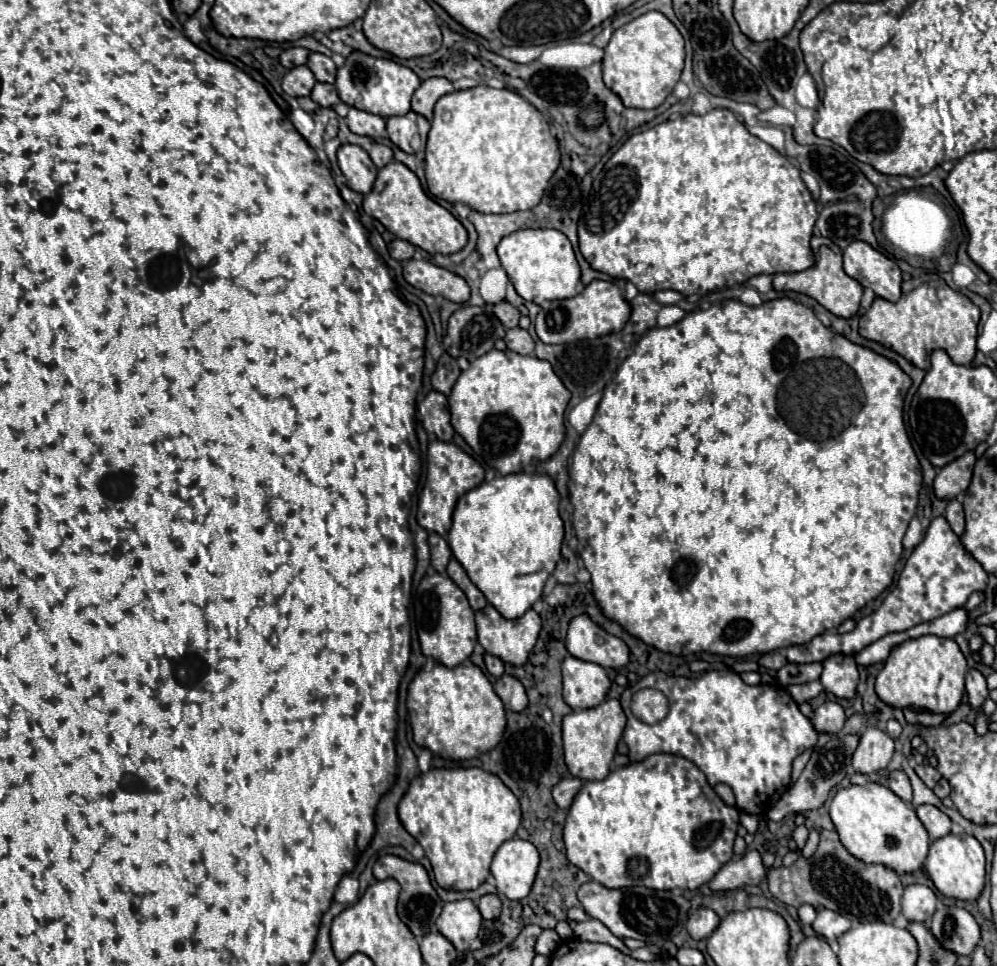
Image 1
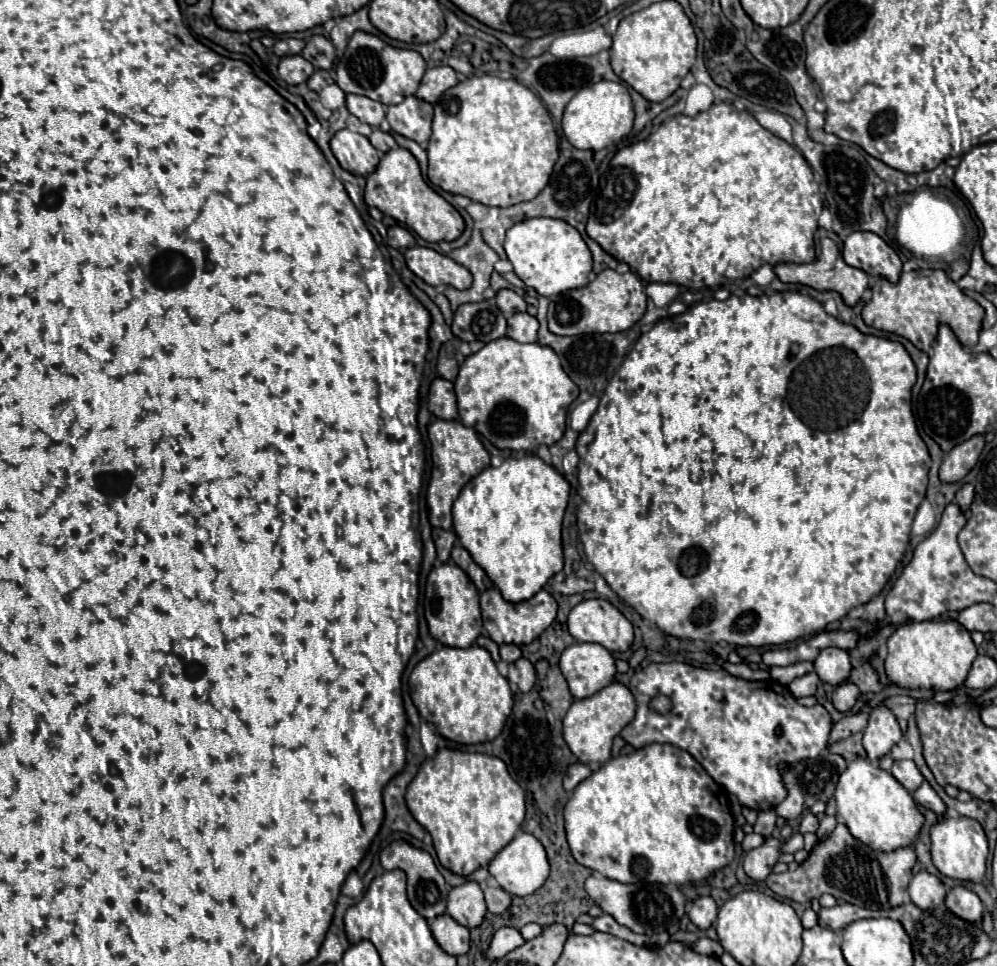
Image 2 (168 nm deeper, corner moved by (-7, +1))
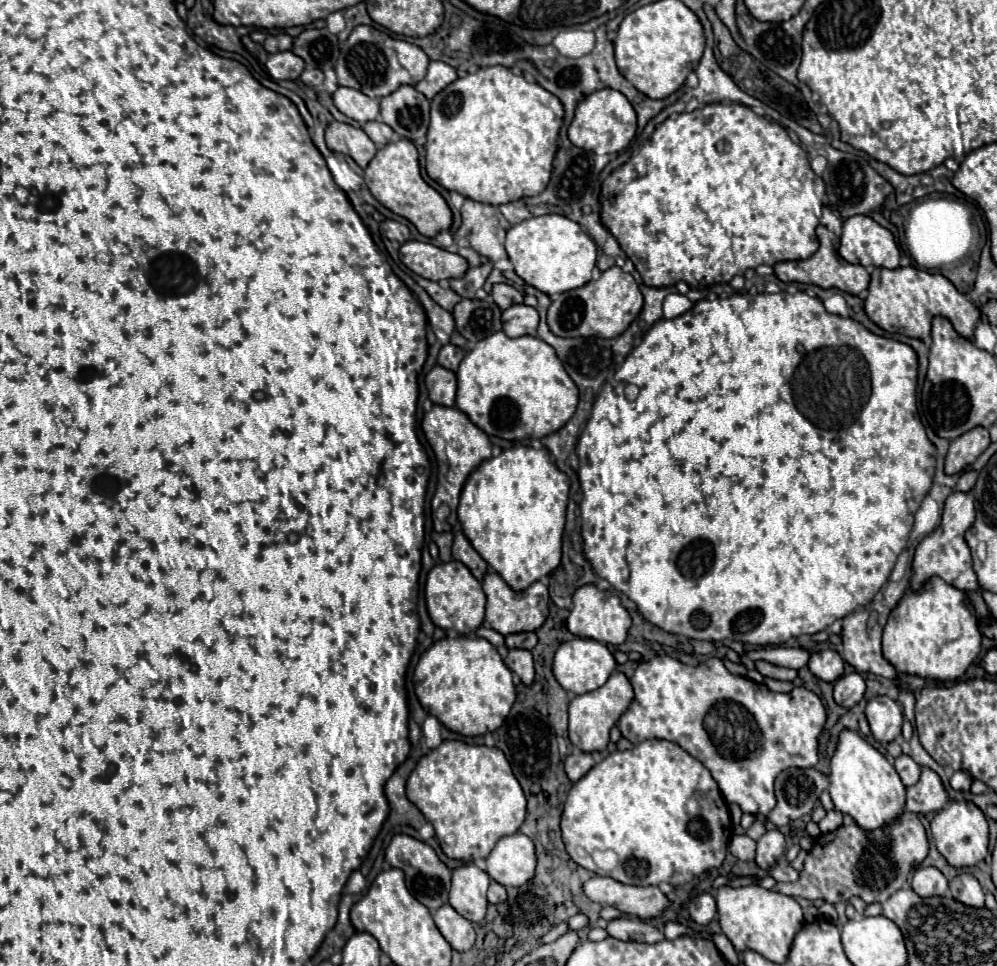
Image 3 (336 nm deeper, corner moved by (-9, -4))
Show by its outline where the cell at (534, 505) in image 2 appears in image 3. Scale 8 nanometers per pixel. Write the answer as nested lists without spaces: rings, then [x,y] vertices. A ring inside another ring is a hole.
[[[516,444],[502,450],[498,456],[484,460],[470,472],[460,494],[458,520],[466,538],[488,562],[488,566],[496,570],[504,578],[504,582],[512,586],[512,590],[524,590],[524,586],[530,586],[532,582],[550,574],[560,564],[560,540],[564,532],[568,492],[568,478],[552,464],[548,448],[542,446],[540,450],[534,450],[532,446]]]

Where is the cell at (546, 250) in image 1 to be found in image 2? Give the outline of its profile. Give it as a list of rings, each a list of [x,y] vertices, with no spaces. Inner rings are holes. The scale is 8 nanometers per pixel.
[[[532,217],[516,223],[506,231],[504,249],[508,261],[514,265],[514,273],[536,293],[550,297],[570,289],[582,289],[588,285],[588,273],[592,271],[592,255],[580,233],[558,219]]]

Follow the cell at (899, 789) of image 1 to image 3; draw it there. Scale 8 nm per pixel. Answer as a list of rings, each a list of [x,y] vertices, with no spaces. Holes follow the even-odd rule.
[[[900,754],[900,756],[896,758],[894,768],[898,770],[904,786],[912,786],[912,784],[916,784],[918,778],[920,778],[920,766],[918,766],[910,756],[906,756],[906,754]]]

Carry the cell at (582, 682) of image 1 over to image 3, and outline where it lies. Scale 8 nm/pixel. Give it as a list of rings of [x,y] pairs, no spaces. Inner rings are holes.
[[[576,636],[574,640],[562,642],[560,648],[554,654],[554,664],[552,664],[552,674],[558,680],[558,684],[570,692],[570,694],[586,694],[588,690],[600,688],[608,676],[616,670],[616,660],[612,652],[598,640],[592,638],[580,638]]]

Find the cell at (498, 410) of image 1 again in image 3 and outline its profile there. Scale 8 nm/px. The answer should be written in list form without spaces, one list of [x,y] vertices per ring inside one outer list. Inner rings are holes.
[[[502,330],[490,334],[464,356],[456,376],[458,376],[456,408],[468,414],[470,420],[476,426],[480,426],[486,434],[504,440],[524,440],[526,436],[542,438],[546,434],[552,434],[572,418],[578,404],[578,388],[566,374],[560,358],[556,356],[550,344],[536,336],[508,338]]]

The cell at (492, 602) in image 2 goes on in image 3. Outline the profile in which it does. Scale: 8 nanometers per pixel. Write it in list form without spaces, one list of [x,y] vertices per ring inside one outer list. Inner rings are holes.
[[[486,572],[482,580],[486,592],[486,622],[500,634],[514,634],[524,630],[538,630],[548,616],[548,588],[542,582],[530,584],[526,590],[512,590],[496,572]]]

